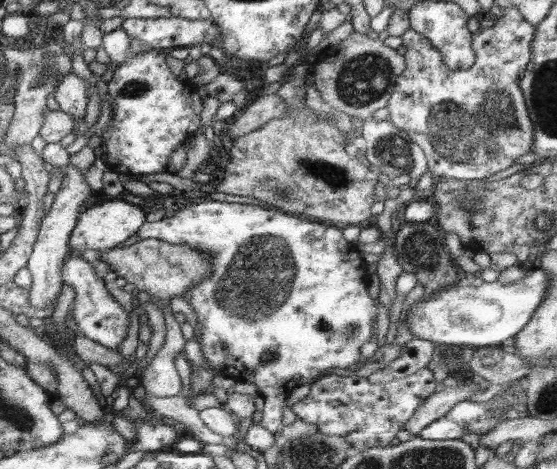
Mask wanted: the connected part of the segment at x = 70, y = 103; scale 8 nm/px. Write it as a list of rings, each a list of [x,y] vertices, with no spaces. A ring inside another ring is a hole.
[[[74,72],[60,73],[54,90],[54,99],[60,110],[70,114],[74,121],[82,121],[86,116],[87,85]]]

